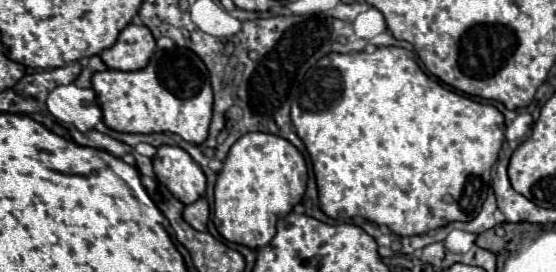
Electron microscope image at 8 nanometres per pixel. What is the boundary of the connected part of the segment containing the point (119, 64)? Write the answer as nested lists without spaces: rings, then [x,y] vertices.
[[[131,23],[121,31],[117,43],[101,53],[101,59],[109,69],[141,71],[149,65],[153,53],[155,39],[149,29],[145,29],[145,25],[139,27]]]

